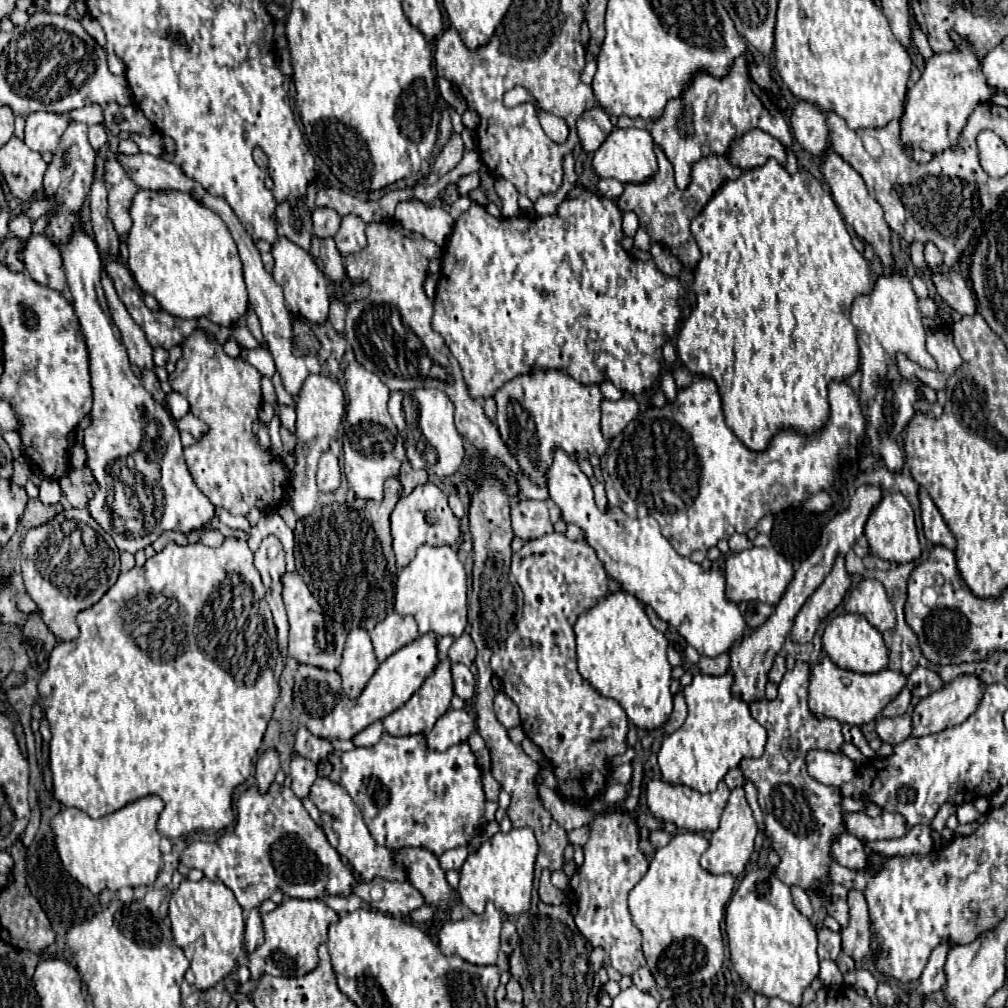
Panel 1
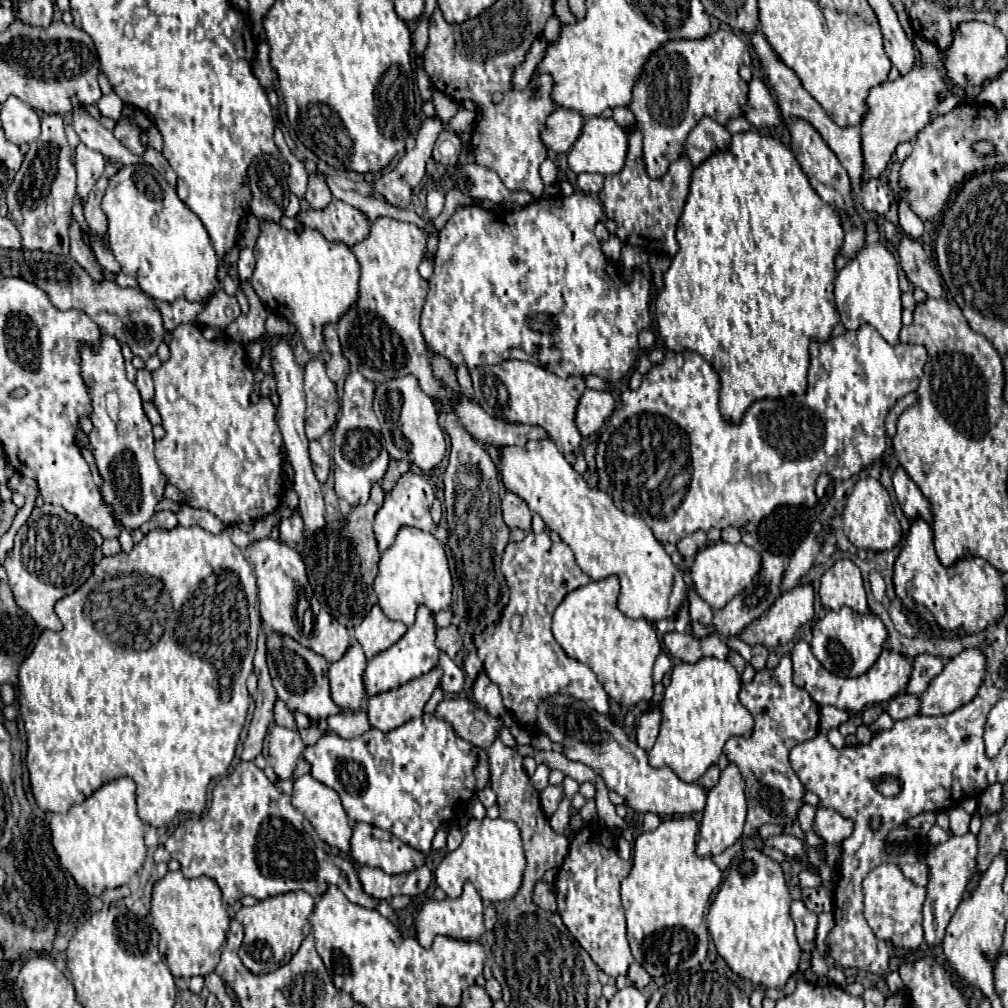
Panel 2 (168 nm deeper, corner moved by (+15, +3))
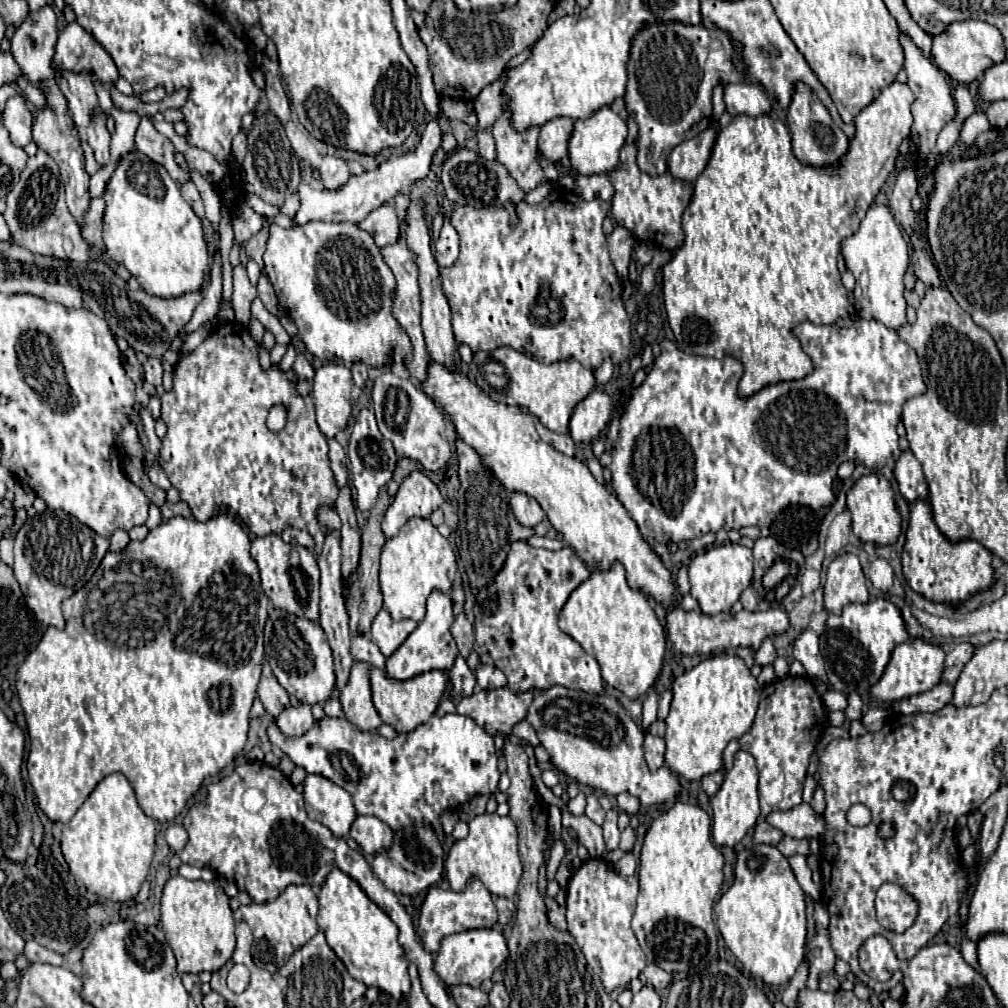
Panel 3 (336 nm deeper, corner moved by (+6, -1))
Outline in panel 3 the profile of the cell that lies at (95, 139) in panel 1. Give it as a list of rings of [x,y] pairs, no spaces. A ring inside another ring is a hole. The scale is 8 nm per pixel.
[[[79,132],[79,134],[81,134],[81,140],[83,140],[83,152],[85,152],[85,170],[87,170],[87,174],[91,176],[91,174],[95,174],[95,172],[99,170],[99,164],[97,164],[95,156],[93,156],[91,146],[85,142],[85,132]]]

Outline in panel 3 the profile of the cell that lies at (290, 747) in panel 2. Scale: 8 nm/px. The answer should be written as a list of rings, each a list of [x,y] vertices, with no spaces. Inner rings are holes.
[[[299,704],[299,706],[287,706],[279,716],[277,716],[277,726],[281,732],[287,736],[301,736],[301,732],[307,732],[313,726],[313,714],[309,704]]]

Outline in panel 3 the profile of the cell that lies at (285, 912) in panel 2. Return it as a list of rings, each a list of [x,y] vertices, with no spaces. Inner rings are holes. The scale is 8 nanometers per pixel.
[[[301,884],[301,886],[287,886],[279,898],[265,902],[265,904],[249,904],[249,906],[239,906],[233,916],[235,920],[245,920],[251,930],[253,930],[253,938],[255,938],[255,946],[253,946],[253,962],[259,968],[265,968],[269,972],[277,972],[287,960],[289,956],[301,948],[305,942],[309,942],[315,934],[317,934],[317,894],[313,892],[311,886]]]

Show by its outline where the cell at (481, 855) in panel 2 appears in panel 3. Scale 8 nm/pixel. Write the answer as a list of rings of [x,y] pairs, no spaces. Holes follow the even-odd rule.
[[[479,814],[469,822],[469,834],[463,840],[457,840],[445,860],[445,874],[451,884],[451,890],[461,892],[471,876],[479,878],[493,896],[513,898],[521,880],[521,860],[517,852],[517,828],[509,816]]]

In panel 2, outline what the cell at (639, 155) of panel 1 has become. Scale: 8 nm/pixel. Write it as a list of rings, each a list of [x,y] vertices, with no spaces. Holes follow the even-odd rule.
[[[594,116],[594,118],[586,120],[580,138],[576,140],[572,150],[568,152],[568,164],[570,164],[570,170],[576,172],[576,174],[596,172],[596,174],[608,176],[608,174],[616,174],[616,172],[620,172],[620,168],[624,168],[626,152],[628,152],[626,130],[620,128],[612,118]]]

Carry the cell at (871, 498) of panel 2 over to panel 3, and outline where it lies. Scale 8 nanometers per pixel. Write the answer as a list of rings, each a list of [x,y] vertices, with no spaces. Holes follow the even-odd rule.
[[[871,472],[869,476],[861,476],[847,492],[847,510],[851,512],[853,518],[853,534],[861,542],[873,542],[873,544],[897,542],[901,534],[901,516],[895,506],[893,488],[885,476],[877,476],[877,472]]]

